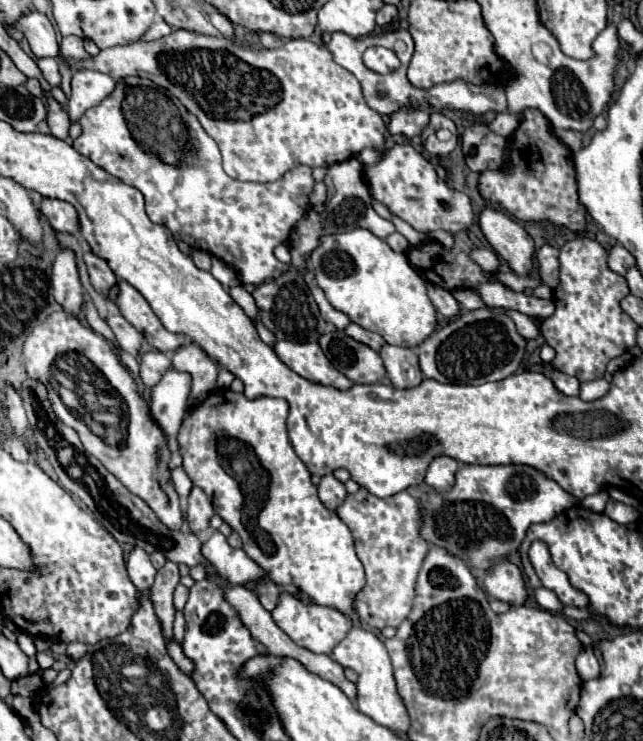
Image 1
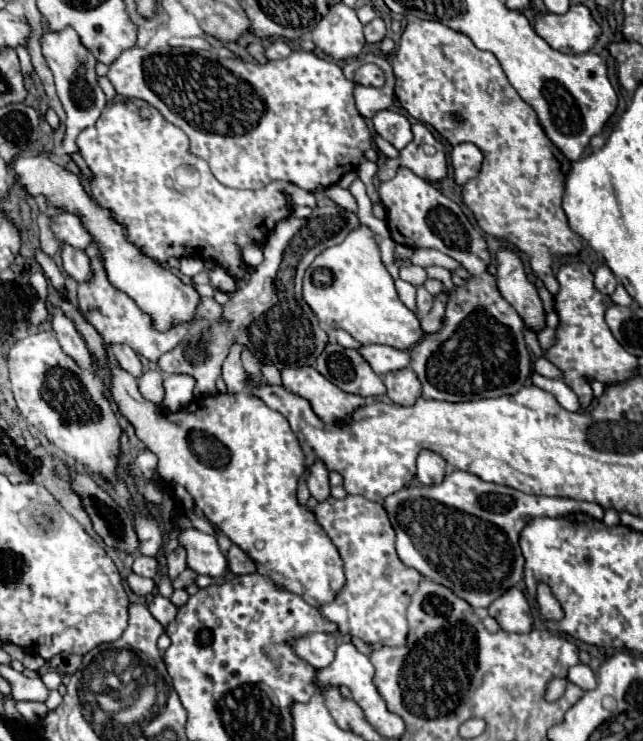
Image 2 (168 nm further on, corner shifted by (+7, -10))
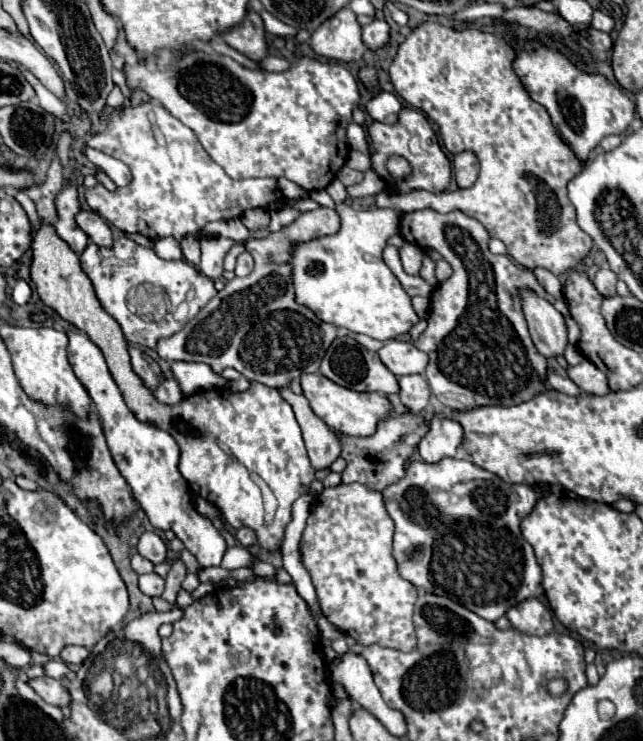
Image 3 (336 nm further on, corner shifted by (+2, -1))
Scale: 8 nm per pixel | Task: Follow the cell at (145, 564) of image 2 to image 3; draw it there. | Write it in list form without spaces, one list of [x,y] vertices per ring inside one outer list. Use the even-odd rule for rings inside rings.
[[[139,553],[137,555],[133,555],[133,559],[131,559],[131,569],[137,573],[137,575],[143,575],[143,573],[151,573],[153,571],[153,563],[151,561],[147,561],[145,557],[141,557]]]

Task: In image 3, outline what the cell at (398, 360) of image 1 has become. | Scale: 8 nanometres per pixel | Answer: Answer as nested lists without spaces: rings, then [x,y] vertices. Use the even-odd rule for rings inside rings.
[[[405,375],[405,377],[399,377],[399,397],[401,397],[401,403],[411,411],[411,413],[423,413],[423,409],[427,407],[429,403],[429,397],[431,397],[431,389],[425,381],[423,375]]]

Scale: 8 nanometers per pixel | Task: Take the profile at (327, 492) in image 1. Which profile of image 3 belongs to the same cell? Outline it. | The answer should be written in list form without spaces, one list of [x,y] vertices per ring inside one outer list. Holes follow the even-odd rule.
[[[289,387],[279,389],[281,397],[293,407],[295,411],[295,419],[301,427],[303,433],[303,441],[305,441],[305,449],[309,453],[311,465],[315,469],[325,469],[329,467],[339,455],[341,455],[341,443],[335,435],[335,431],[331,431],[309,407],[309,401],[305,399],[305,395],[295,395]]]

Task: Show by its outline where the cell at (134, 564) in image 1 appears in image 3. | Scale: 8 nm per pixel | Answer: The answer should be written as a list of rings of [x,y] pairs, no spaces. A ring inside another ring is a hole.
[[[145,573],[145,575],[139,577],[139,589],[145,595],[151,595],[151,597],[157,595],[159,597],[163,593],[163,589],[165,589],[165,581],[155,573]]]

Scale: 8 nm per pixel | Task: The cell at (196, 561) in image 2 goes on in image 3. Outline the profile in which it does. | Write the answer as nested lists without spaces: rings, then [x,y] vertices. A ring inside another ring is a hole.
[[[69,331],[69,363],[73,367],[75,377],[81,381],[81,385],[87,389],[99,417],[103,423],[103,433],[107,439],[107,447],[113,455],[113,461],[123,475],[123,479],[129,483],[133,499],[139,503],[139,507],[149,517],[151,525],[155,529],[167,531],[171,529],[189,549],[201,567],[217,567],[223,559],[223,553],[227,549],[225,539],[221,533],[213,527],[211,519],[197,513],[189,483],[179,473],[179,445],[177,441],[157,425],[149,421],[139,421],[127,403],[123,401],[123,395],[113,381],[109,367],[105,363],[105,357],[101,349],[81,331]]]

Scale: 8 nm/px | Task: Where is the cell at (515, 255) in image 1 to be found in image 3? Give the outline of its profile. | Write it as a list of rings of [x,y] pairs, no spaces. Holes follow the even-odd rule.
[[[521,291],[521,303],[537,351],[543,357],[563,357],[567,347],[567,325],[563,315],[533,291]]]

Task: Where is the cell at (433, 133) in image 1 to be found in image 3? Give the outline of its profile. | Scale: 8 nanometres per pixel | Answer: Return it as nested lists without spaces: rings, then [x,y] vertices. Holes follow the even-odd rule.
[[[403,107],[401,113],[399,113],[399,119],[393,125],[385,125],[385,123],[373,121],[367,127],[367,135],[369,135],[369,143],[371,143],[373,169],[389,185],[391,193],[401,193],[403,195],[403,193],[409,193],[409,191],[415,191],[415,189],[425,189],[425,191],[431,191],[431,193],[443,193],[449,187],[451,163],[445,157],[445,153],[441,151],[429,121],[425,119],[425,115],[417,113],[417,109]],[[391,155],[401,155],[411,165],[411,173],[399,183],[391,177],[391,173],[385,167],[385,163],[387,163],[387,159]]]

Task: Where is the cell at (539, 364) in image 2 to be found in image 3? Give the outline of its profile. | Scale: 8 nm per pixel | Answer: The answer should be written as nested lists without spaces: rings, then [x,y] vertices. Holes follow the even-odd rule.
[[[587,359],[577,367],[569,367],[567,375],[581,391],[587,391],[593,395],[607,395],[609,393],[607,377]]]

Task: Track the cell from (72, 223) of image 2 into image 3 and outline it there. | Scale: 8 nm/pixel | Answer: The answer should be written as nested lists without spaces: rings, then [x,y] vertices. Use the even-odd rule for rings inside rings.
[[[85,209],[79,211],[77,223],[89,235],[89,239],[99,247],[113,247],[113,231],[109,223],[105,223],[95,211],[85,211]]]

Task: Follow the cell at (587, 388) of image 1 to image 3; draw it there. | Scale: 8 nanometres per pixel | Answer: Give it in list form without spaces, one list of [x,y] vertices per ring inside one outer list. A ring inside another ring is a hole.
[[[549,373],[547,381],[549,381],[551,389],[555,389],[555,391],[559,391],[559,393],[573,395],[573,397],[581,393],[581,391],[579,391],[579,387],[577,387],[569,377],[563,377],[563,375],[559,375],[559,373]]]

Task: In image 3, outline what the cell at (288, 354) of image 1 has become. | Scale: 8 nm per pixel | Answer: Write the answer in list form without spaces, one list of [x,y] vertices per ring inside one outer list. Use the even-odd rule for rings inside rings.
[[[321,373],[301,375],[301,387],[303,395],[307,397],[313,413],[325,421],[333,431],[349,435],[349,437],[369,437],[375,433],[377,423],[387,419],[393,413],[391,401],[385,395],[379,393],[357,393],[345,387],[339,387],[337,383],[331,383]]]

